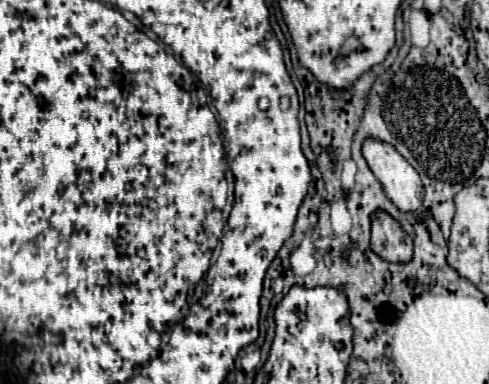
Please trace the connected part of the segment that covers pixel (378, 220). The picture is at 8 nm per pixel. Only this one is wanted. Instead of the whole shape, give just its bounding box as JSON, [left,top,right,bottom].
[370,210,412,262]

